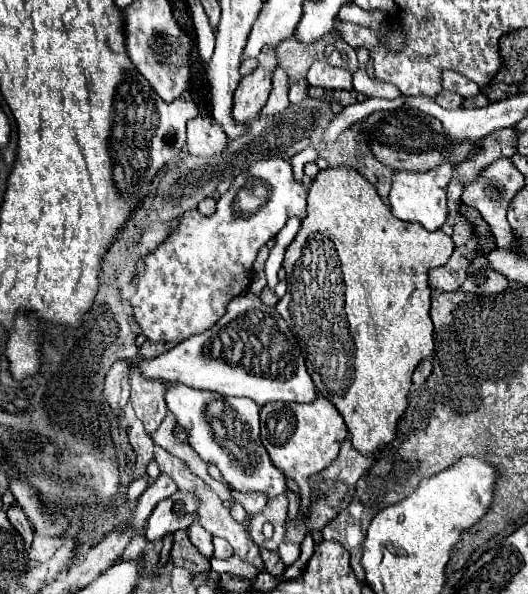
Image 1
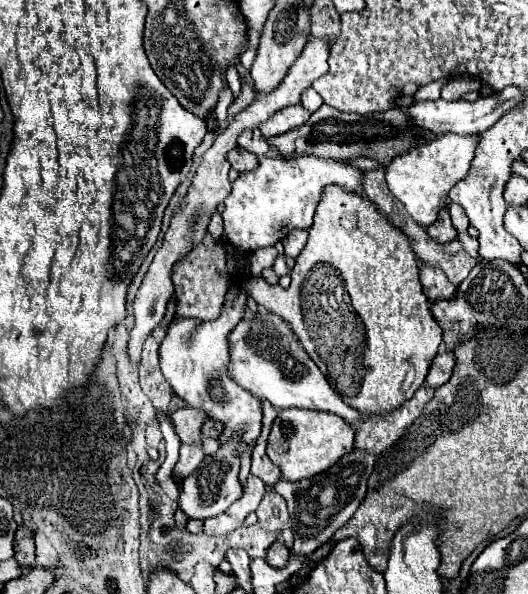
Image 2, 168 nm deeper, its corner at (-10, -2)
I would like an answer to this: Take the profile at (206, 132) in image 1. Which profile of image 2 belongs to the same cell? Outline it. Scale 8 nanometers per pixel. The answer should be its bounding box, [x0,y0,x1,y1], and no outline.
[226,146,258,172]

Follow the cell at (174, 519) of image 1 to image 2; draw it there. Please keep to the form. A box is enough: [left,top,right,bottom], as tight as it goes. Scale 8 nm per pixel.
[176,436,242,520]

